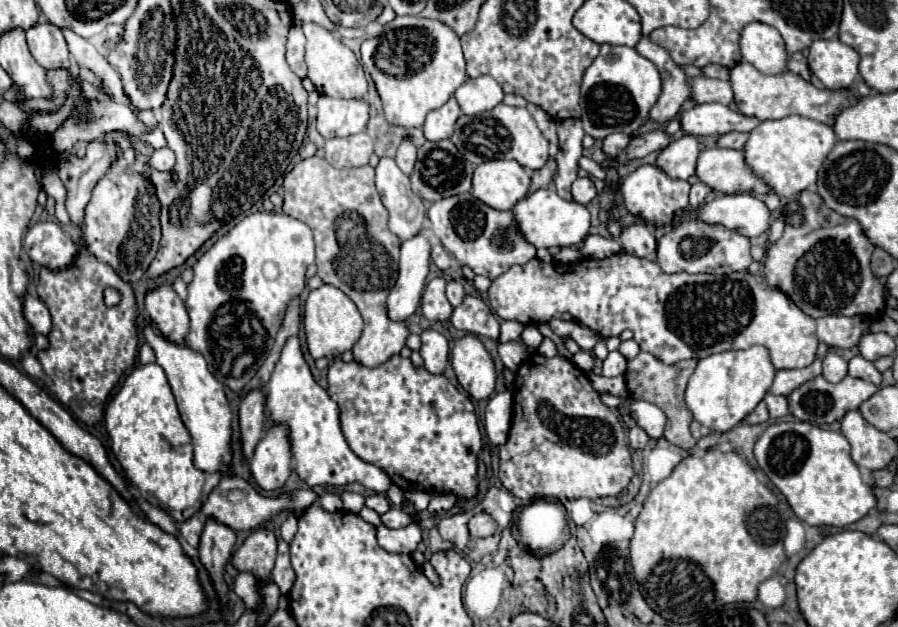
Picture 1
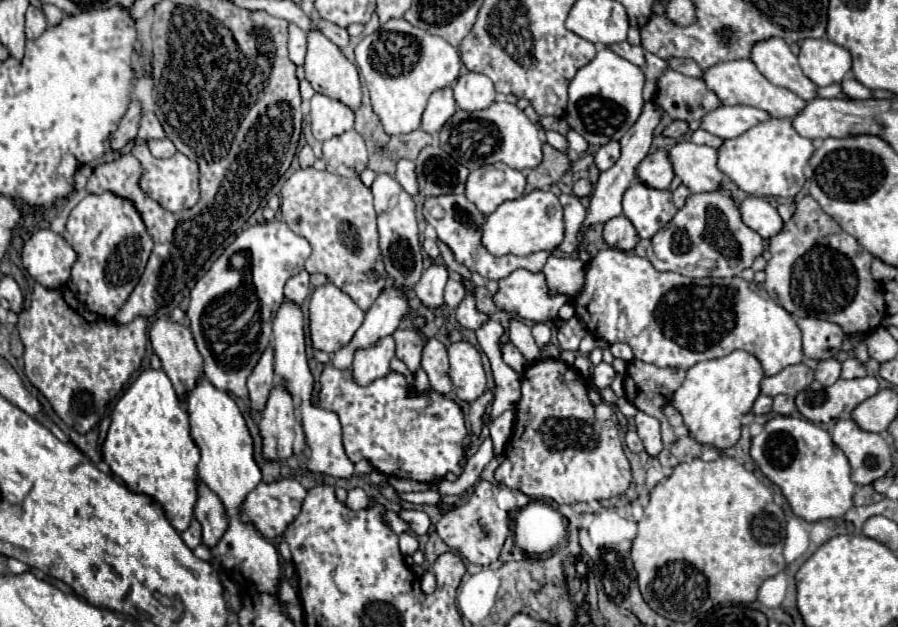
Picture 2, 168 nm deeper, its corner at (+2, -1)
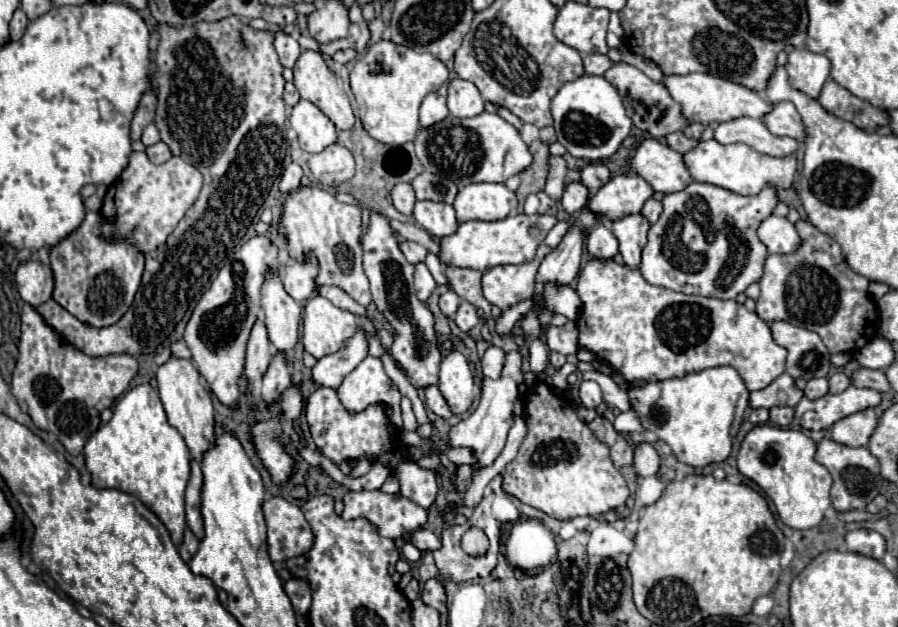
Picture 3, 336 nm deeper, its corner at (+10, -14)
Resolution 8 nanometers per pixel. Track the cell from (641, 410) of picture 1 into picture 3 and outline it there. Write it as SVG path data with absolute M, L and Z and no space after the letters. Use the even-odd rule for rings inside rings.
M641 442L635 446L635 456L633 456L633 468L639 476L655 476L657 470L659 470L659 464L661 464L661 458L657 454L657 450L647 444L647 442Z

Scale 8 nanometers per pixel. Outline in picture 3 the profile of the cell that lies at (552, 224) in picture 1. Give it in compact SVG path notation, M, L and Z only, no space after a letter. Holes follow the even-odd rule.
M515 214L495 222L481 222L481 220L463 222L453 236L447 236L441 240L439 260L443 264L473 268L479 272L485 272L487 268L493 268L499 264L525 264L535 258L537 246L543 244L547 232L555 226L555 222L557 218L549 214L533 214L533 216Z

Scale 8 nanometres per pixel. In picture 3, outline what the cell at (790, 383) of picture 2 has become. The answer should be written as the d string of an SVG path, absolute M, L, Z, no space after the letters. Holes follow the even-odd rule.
M781 374L767 388L751 392L751 408L773 408L773 406L795 406L803 398L803 390L795 386L789 374Z

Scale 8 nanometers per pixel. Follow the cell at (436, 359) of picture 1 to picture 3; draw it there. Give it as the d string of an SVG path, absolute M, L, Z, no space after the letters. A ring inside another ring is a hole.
M431 384L431 386L425 388L425 402L427 402L427 406L429 406L437 416L441 416L441 418L449 418L449 416L451 416L451 410L449 410L449 406L447 406L441 390L437 388L437 384Z

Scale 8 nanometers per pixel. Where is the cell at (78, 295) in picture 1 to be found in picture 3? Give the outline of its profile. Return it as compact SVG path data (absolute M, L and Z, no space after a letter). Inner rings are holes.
M29 304L21 312L21 338L19 358L13 370L13 396L23 412L31 416L37 428L53 432L65 450L77 456L87 438L99 428L101 410L113 406L113 402L129 390L129 382L137 376L139 364L133 354L109 354L93 358L83 350L71 346L55 332L43 316Z

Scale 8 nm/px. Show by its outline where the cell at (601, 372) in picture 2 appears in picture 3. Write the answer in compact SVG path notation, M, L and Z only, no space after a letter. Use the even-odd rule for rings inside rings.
M583 380L579 386L579 398L585 408L597 408L603 402L603 394L601 394L599 384L591 382L591 380L589 382Z

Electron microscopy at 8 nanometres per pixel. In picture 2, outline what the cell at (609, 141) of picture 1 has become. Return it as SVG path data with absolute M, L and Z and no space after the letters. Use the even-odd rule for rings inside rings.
M609 141L607 145L603 145L597 155L595 155L595 165L599 171L607 171L609 167L613 167L619 159L619 143L617 141Z

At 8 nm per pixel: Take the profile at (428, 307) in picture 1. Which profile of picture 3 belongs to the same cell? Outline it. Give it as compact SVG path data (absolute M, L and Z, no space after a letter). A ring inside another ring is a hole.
M425 264L415 266L415 292L417 292L417 298L421 302L427 302L427 298L435 292L435 288L437 288L437 284L435 284L431 272L427 270L427 266Z

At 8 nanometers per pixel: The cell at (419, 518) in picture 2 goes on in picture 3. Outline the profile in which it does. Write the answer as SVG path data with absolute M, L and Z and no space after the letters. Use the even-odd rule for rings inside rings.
M419 528L411 534L411 544L415 548L419 548L421 552L425 550L437 550L439 548L439 536L435 536L431 530L425 530L425 528Z

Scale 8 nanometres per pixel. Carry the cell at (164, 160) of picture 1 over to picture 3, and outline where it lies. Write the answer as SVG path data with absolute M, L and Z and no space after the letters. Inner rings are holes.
M157 142L155 146L147 148L147 156L149 156L149 160L153 164L163 164L163 162L167 162L171 158L171 152L163 142Z

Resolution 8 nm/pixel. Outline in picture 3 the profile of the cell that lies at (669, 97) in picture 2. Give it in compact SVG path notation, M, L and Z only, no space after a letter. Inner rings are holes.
M619 62L619 64L611 66L611 70L607 70L605 78L619 90L619 94L623 94L623 102L627 106L627 114L633 120L633 124L637 128L641 128L643 132L649 132L653 138L663 140L667 134L679 132L679 130L683 130L683 128L687 128L691 124L685 118L681 106L671 98L669 90L663 84L653 82L651 78L647 78L635 66L625 64L625 62Z

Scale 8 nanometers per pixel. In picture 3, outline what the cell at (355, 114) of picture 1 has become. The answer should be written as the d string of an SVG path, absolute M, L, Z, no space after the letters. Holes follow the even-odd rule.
M299 100L293 106L289 122L297 130L299 144L305 152L321 152L337 142L335 124L313 102Z

